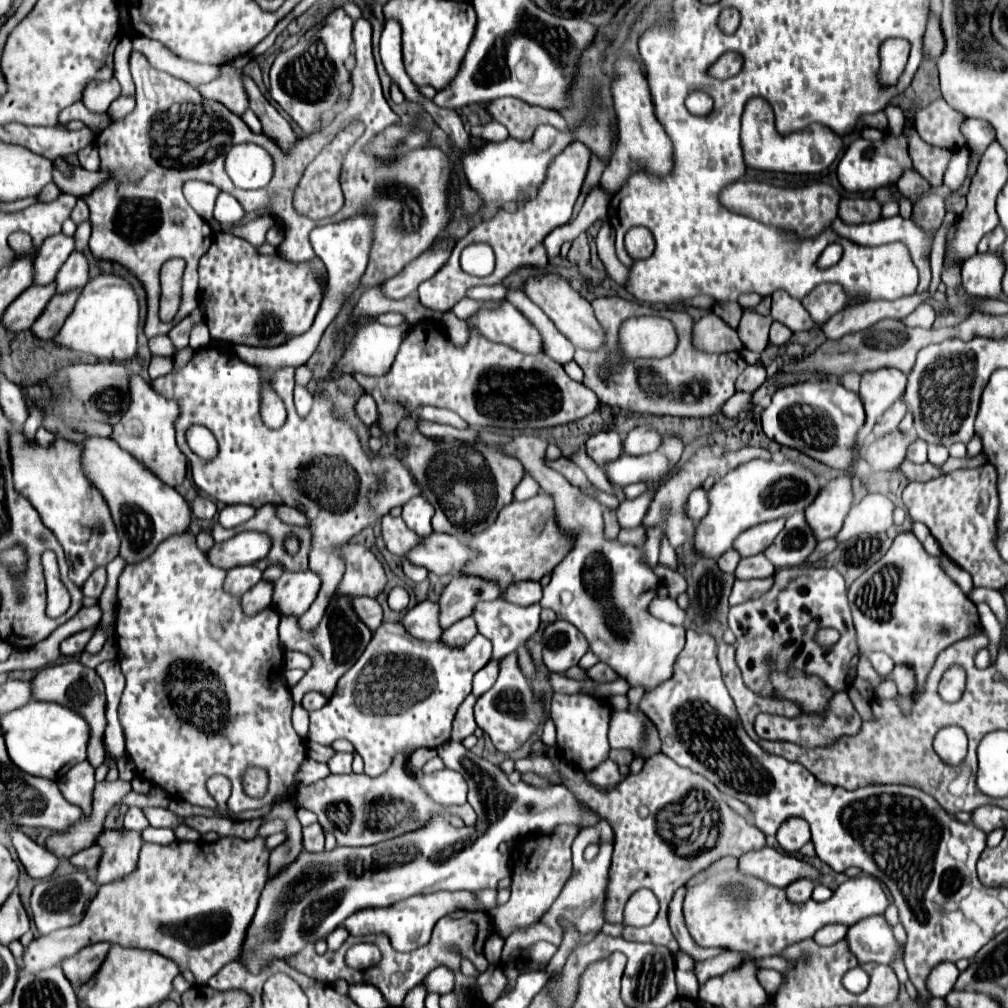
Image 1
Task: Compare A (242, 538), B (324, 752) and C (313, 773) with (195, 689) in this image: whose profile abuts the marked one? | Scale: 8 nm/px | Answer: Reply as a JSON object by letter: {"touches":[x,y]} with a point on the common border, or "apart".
{"A":{"touches":[214,564]},"B":{"touches":[306,748]},"C":{"touches":[299,771]}}

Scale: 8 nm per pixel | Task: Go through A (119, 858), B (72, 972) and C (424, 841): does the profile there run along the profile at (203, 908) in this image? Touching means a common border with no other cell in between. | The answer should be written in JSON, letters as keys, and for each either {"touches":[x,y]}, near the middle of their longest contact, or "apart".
{"A":{"touches":[127,875]},"B":{"touches":[85,947]},"C":{"touches":[252,919]}}

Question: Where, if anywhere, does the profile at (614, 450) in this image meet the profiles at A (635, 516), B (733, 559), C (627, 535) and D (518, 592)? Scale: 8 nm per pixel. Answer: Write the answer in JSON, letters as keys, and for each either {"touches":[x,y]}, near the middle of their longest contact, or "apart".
{"A":"apart","B":"apart","C":"apart","D":"apart"}

